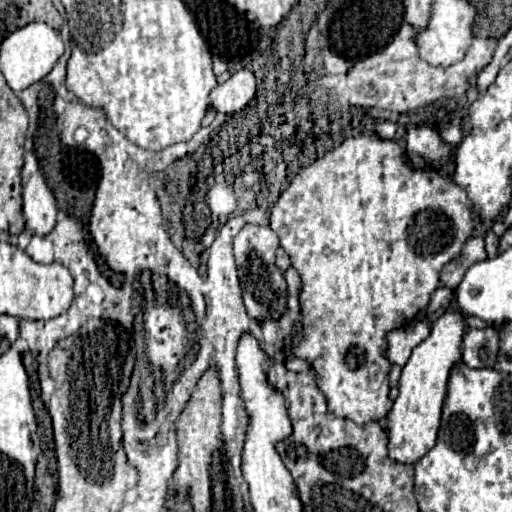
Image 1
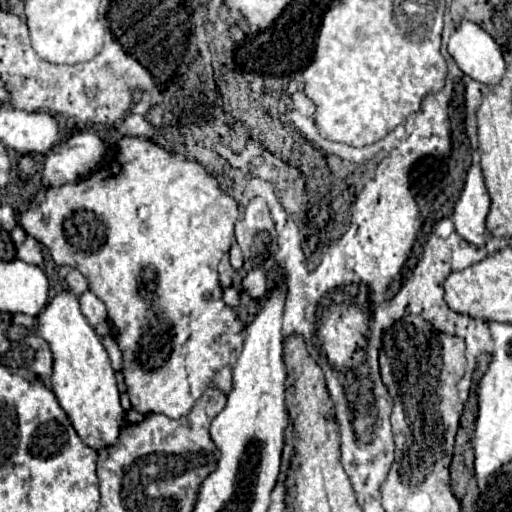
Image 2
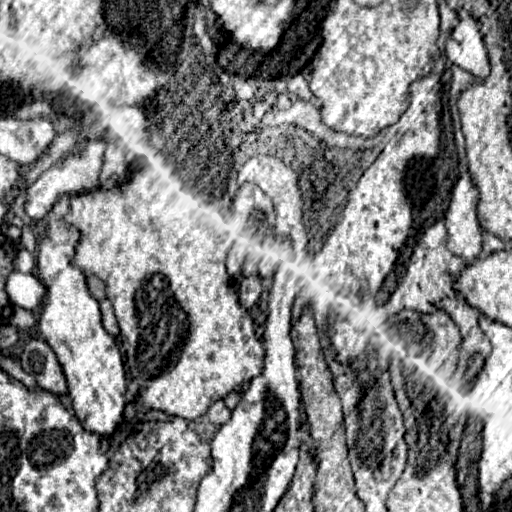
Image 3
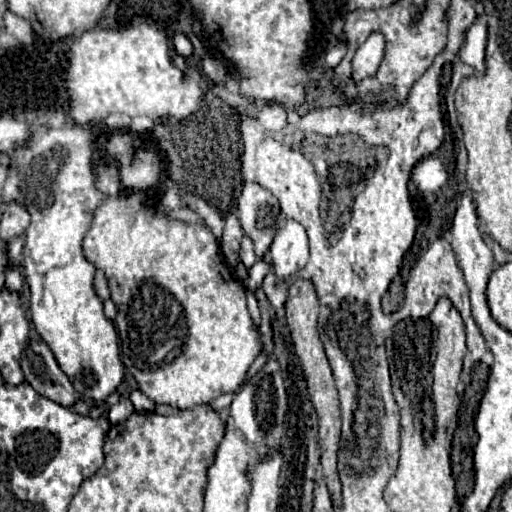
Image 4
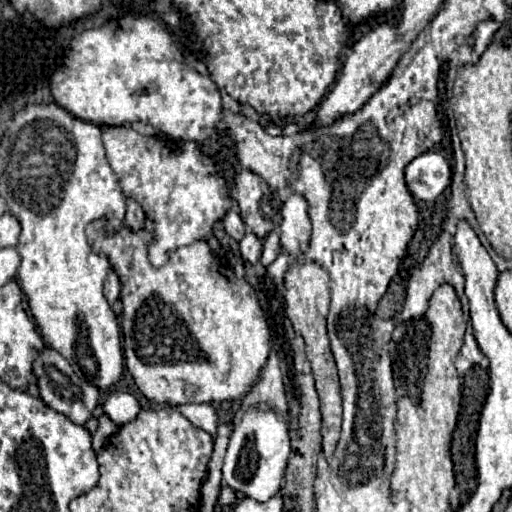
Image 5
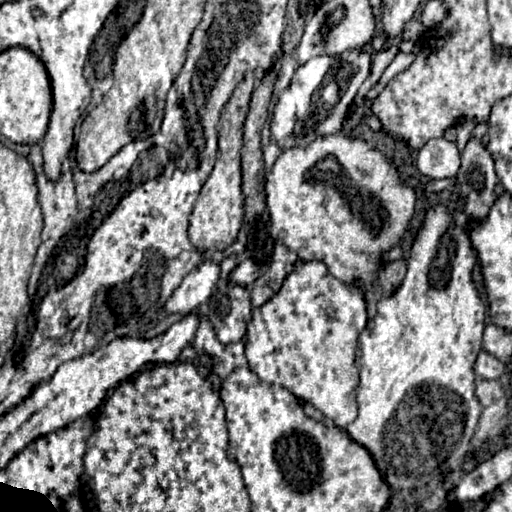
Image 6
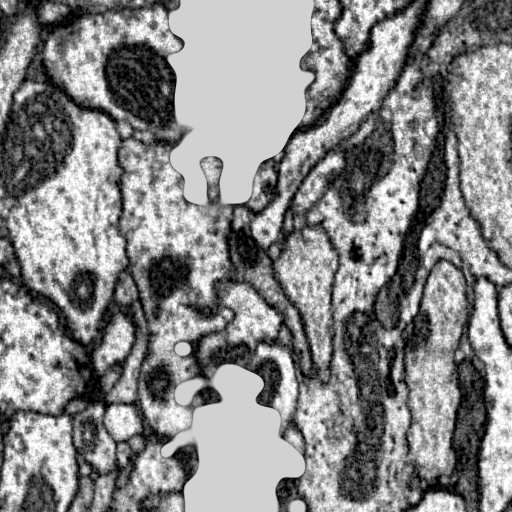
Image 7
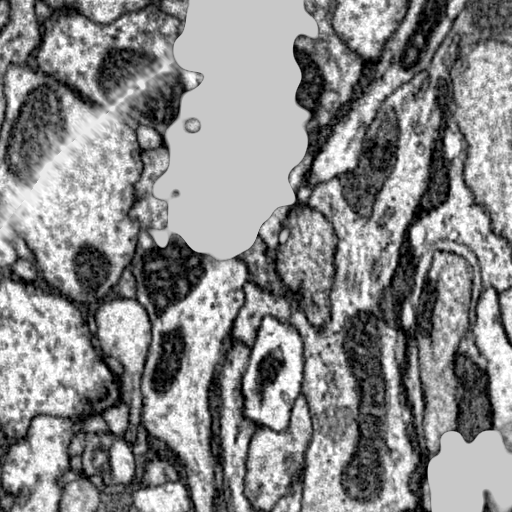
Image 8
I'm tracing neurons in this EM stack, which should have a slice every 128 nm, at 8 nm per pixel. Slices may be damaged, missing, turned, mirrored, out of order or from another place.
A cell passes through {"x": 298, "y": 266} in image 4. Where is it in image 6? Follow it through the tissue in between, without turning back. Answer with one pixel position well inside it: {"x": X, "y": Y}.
{"x": 196, "y": 286}

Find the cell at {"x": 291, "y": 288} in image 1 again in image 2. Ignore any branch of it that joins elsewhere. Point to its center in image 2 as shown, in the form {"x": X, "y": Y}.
{"x": 226, "y": 273}

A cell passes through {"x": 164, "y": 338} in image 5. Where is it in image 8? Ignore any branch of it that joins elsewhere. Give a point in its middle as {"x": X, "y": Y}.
{"x": 259, "y": 305}

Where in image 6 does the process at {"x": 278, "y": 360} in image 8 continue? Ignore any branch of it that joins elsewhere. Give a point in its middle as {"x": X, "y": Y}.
{"x": 315, "y": 104}

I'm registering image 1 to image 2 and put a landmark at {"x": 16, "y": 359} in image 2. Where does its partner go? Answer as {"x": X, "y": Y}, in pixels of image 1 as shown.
{"x": 495, "y": 359}

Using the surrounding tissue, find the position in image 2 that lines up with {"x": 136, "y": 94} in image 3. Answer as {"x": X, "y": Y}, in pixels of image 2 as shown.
{"x": 142, "y": 98}

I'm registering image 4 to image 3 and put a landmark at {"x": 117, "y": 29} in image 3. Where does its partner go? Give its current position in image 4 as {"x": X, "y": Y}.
{"x": 123, "y": 34}

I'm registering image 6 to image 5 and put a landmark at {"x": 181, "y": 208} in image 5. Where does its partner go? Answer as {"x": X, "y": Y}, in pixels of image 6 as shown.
{"x": 308, "y": 328}

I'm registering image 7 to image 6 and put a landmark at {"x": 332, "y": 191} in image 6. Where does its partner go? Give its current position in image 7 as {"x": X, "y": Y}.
{"x": 209, "y": 344}

